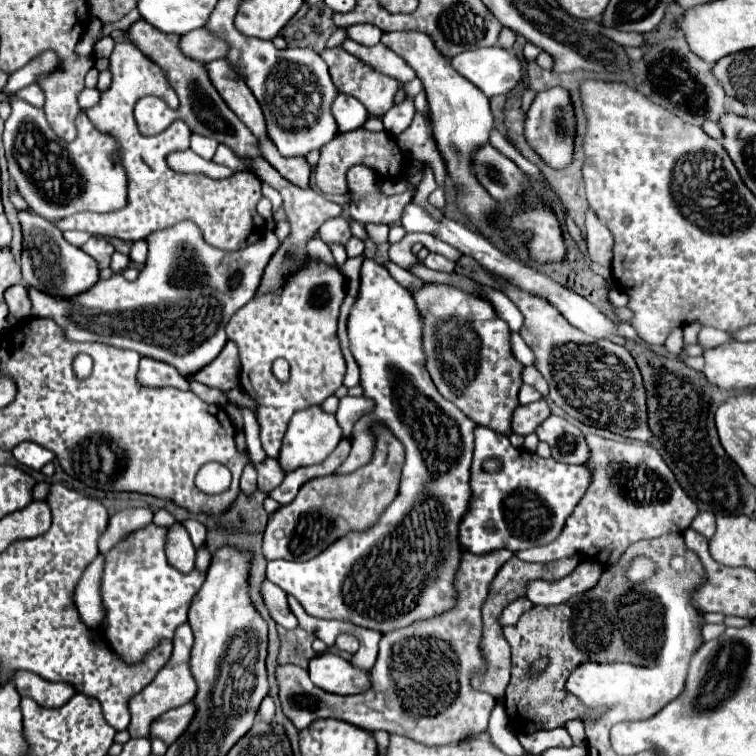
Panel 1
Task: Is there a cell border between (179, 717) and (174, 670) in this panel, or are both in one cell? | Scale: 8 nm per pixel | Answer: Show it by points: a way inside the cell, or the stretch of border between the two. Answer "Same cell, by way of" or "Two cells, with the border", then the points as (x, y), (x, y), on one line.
Two cells, with the border (147, 737), (149, 735), (149, 725), (154, 720), (157, 720), (161, 713), (166, 713), (168, 710), (191, 703)

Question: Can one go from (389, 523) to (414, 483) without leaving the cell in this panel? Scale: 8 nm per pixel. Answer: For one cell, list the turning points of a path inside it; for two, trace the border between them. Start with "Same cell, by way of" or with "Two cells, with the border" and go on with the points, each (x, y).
Same cell, by way of (406, 504)

